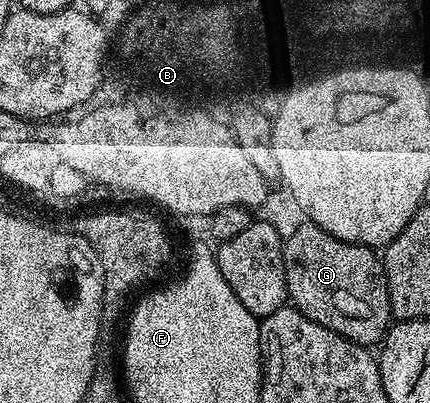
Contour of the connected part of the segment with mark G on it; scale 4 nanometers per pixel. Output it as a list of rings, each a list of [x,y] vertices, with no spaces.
[[[308,222],[295,228],[291,238],[284,238],[283,247],[285,249],[285,291],[292,307],[307,318],[319,322],[319,326],[327,326],[327,330],[356,344],[373,346],[373,343],[376,345],[384,337],[391,324],[389,287],[382,257],[374,249],[365,248],[361,244],[343,242],[327,234],[327,230],[323,230],[318,224]]]

